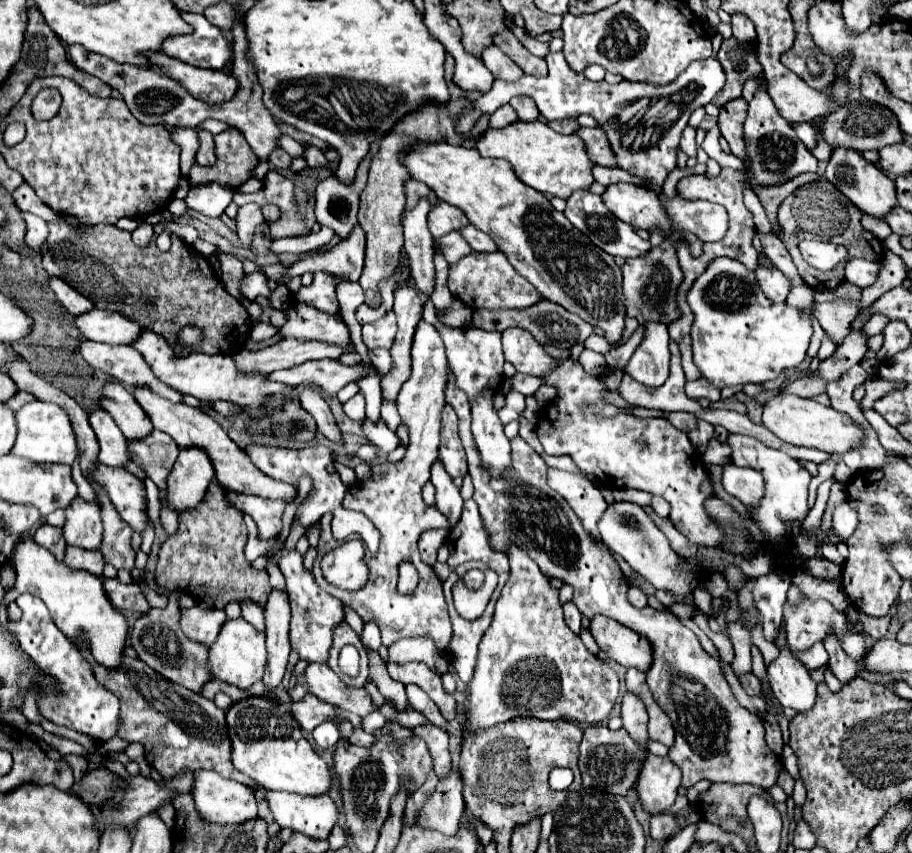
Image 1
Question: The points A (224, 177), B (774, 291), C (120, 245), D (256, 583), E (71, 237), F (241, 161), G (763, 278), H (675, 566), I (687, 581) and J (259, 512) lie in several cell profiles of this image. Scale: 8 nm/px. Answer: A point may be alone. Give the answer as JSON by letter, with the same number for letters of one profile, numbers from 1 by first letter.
{"A":1,"B":2,"C":3,"D":4,"E":3,"F":1,"G":2,"H":5,"I":5,"J":6}

